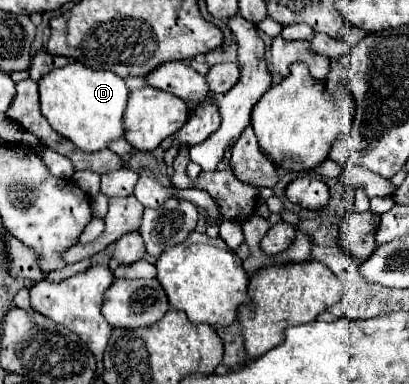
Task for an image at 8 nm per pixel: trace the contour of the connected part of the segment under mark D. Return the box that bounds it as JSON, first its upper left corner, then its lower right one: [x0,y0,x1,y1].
[39,61,129,153]

